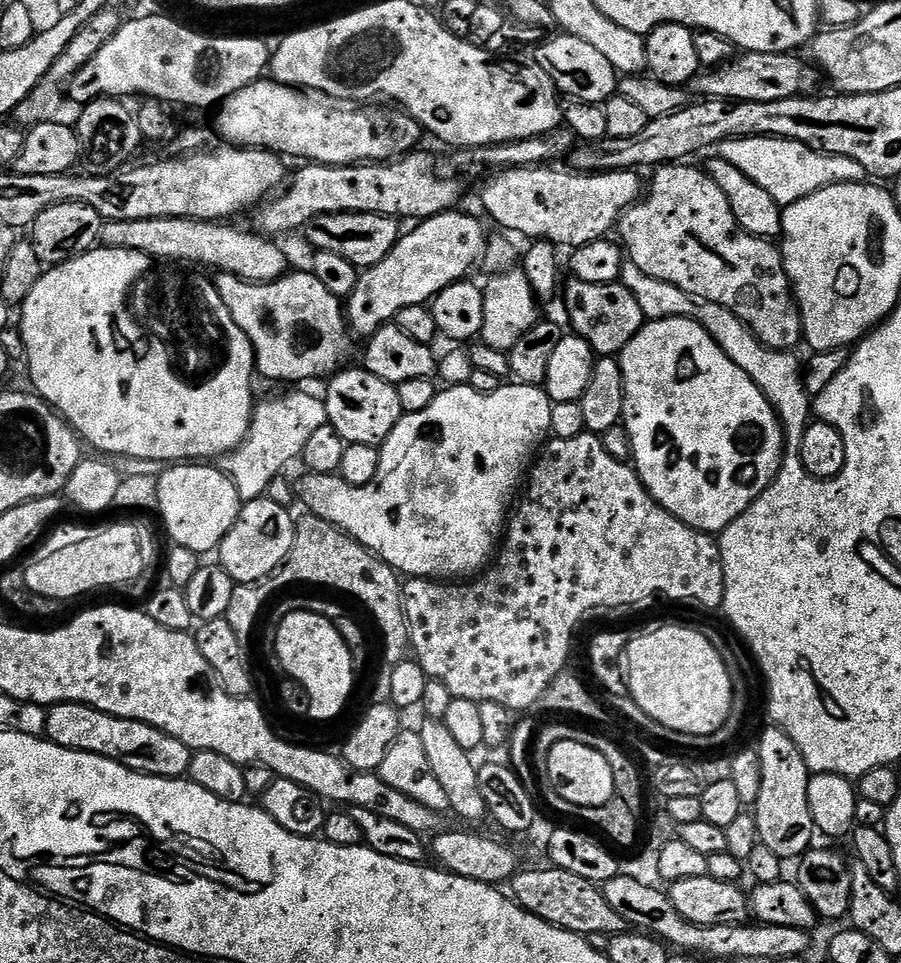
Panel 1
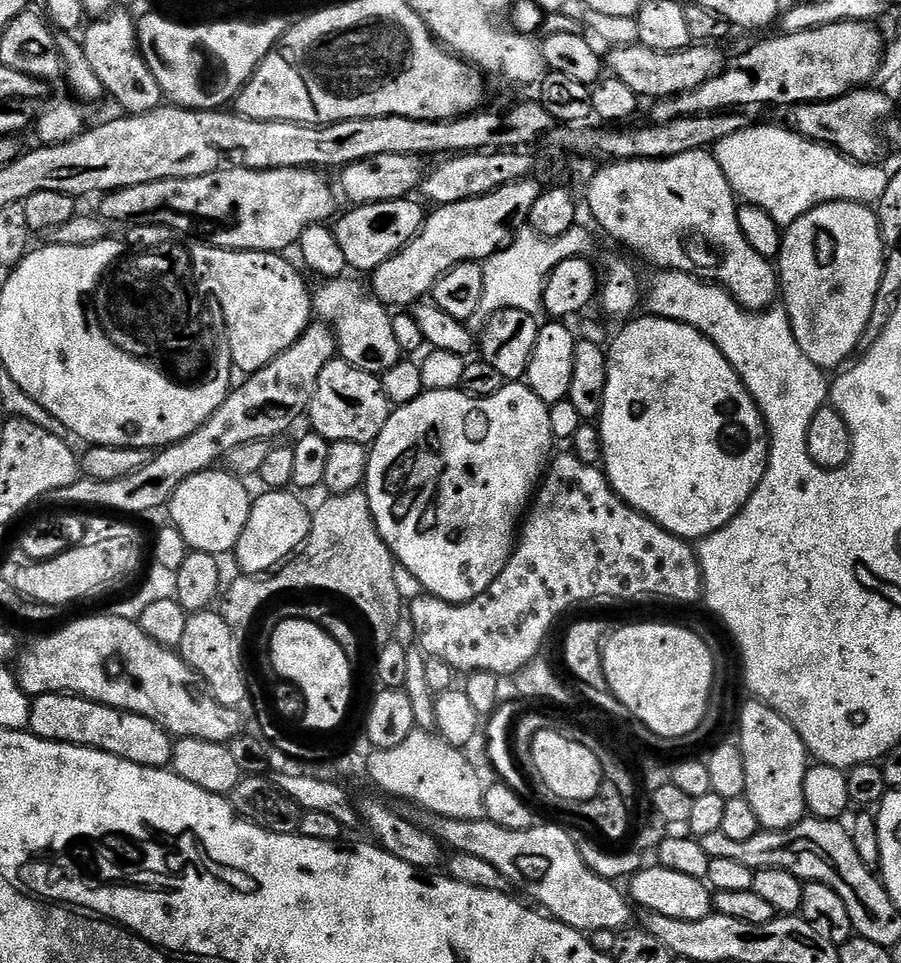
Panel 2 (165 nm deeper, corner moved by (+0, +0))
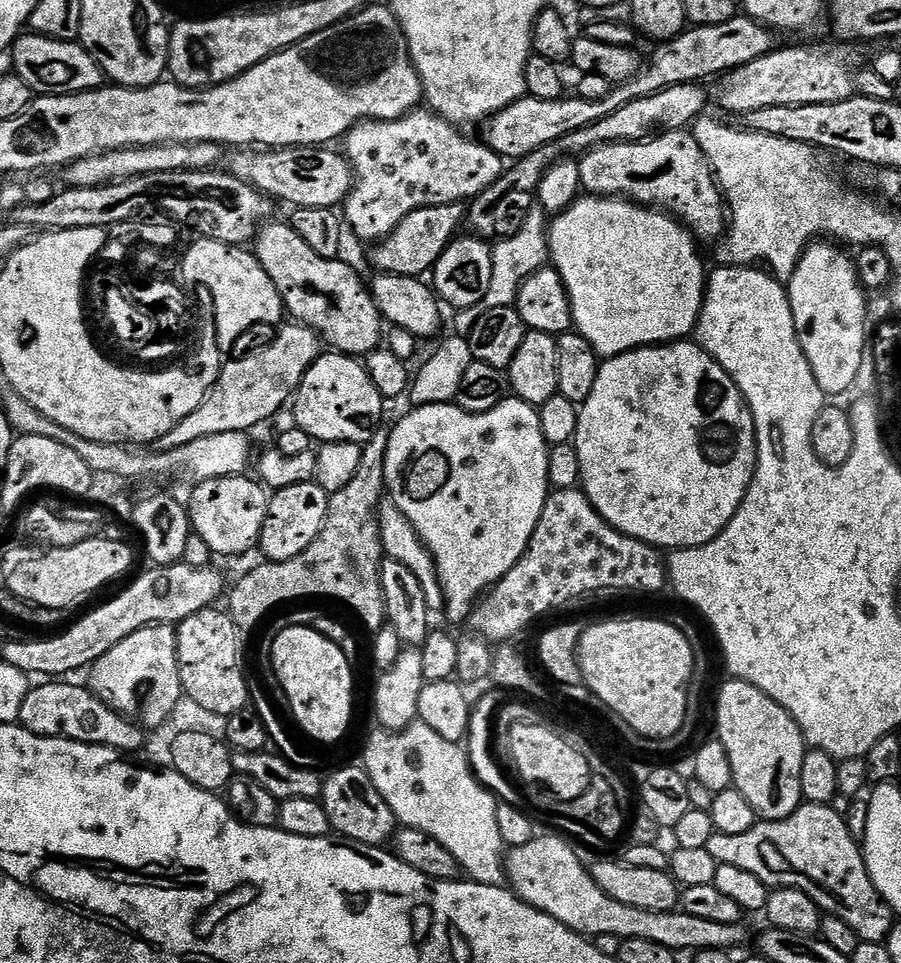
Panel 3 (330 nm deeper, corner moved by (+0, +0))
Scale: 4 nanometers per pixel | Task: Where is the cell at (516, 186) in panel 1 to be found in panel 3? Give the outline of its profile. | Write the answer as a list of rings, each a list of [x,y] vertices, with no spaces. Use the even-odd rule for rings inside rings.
[[[413,110],[398,120],[361,120],[343,137],[342,152],[352,168],[354,187],[342,205],[342,220],[351,235],[353,232],[360,240],[385,240],[406,214],[419,208],[471,201],[505,171],[505,161],[483,142],[467,140],[457,125],[440,119],[431,110],[420,111]]]

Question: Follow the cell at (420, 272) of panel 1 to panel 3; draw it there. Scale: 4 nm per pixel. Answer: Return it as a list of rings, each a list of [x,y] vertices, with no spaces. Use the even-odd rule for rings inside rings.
[[[699,83],[683,84],[670,86],[646,98],[634,98],[634,102],[626,102],[626,106],[621,106],[615,114],[602,118],[602,122],[594,122],[594,126],[574,130],[574,134],[566,134],[556,143],[548,144],[545,148],[539,148],[537,152],[520,157],[486,191],[481,192],[467,205],[467,227],[472,227],[469,229],[475,235],[489,242],[518,234],[529,212],[533,211],[536,191],[550,164],[555,164],[563,156],[579,158],[591,148],[603,144],[634,144],[642,140],[653,140],[655,136],[667,132],[687,129],[701,115],[699,112],[703,110],[704,103],[707,105],[710,100],[709,93],[705,89],[703,92],[700,88],[703,87]]]

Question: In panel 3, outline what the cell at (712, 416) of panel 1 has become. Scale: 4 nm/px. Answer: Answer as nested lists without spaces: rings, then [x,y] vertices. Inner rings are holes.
[[[673,342],[650,348],[635,348],[633,352],[623,352],[620,356],[605,359],[596,375],[594,390],[590,390],[590,398],[579,405],[576,413],[574,445],[580,467],[579,483],[600,517],[622,534],[661,550],[693,548],[714,539],[728,525],[730,518],[734,518],[738,506],[742,506],[742,498],[746,498],[756,473],[756,427],[752,412],[730,374],[726,374],[718,361],[695,342]]]

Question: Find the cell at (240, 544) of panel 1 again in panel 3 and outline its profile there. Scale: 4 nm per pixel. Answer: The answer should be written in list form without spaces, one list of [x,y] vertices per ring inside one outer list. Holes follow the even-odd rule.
[[[314,482],[275,489],[271,493],[266,518],[262,522],[262,534],[258,545],[258,552],[264,555],[261,557],[268,562],[286,562],[302,554],[302,550],[306,550],[306,546],[310,546],[314,538],[318,538],[326,522],[329,495],[329,492],[322,490],[322,486]]]

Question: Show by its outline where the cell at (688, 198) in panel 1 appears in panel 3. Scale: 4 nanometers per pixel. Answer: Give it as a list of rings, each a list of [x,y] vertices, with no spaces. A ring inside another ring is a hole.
[[[691,131],[667,132],[655,136],[653,140],[642,140],[634,144],[603,144],[584,153],[579,157],[578,163],[580,186],[585,193],[594,196],[627,198],[637,204],[655,206],[675,216],[700,242],[704,240],[716,242],[725,235],[726,204],[708,166],[708,161],[704,159],[702,150]]]

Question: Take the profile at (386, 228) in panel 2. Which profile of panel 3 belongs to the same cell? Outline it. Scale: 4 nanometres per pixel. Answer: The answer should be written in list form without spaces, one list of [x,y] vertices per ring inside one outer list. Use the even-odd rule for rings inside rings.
[[[463,203],[439,204],[429,208],[419,208],[406,214],[406,218],[398,222],[396,229],[385,240],[379,241],[373,247],[376,248],[372,252],[372,264],[376,267],[375,271],[386,276],[417,278],[431,273],[440,255],[448,249],[453,240],[457,239],[461,231],[460,224],[462,228],[465,220],[466,208]]]

